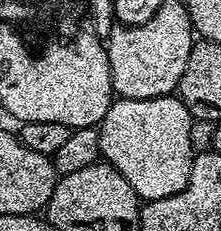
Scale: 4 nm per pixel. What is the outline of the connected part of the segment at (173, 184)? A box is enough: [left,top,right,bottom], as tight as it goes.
[97,94,195,201]

